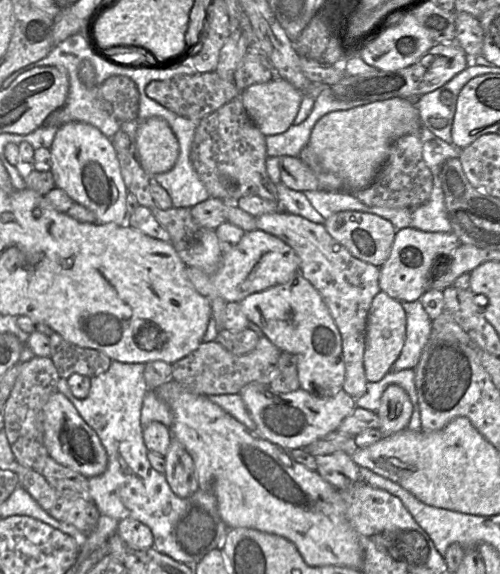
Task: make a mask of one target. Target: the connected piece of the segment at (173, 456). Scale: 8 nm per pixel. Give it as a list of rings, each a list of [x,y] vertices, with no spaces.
[[[173,436],[164,459],[164,475],[174,494],[180,498],[193,495],[199,489],[194,461]]]

